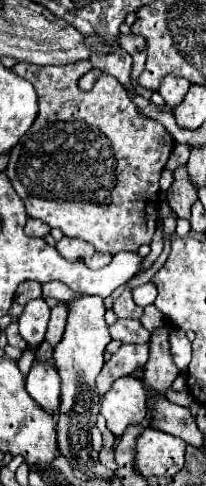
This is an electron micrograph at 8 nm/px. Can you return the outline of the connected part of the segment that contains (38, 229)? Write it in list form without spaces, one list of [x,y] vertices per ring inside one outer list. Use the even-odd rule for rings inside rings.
[[[33,217],[27,219],[25,235],[31,235],[31,237],[45,237],[49,231],[51,231],[51,227],[45,225],[43,221],[37,221],[37,219],[33,219]]]

